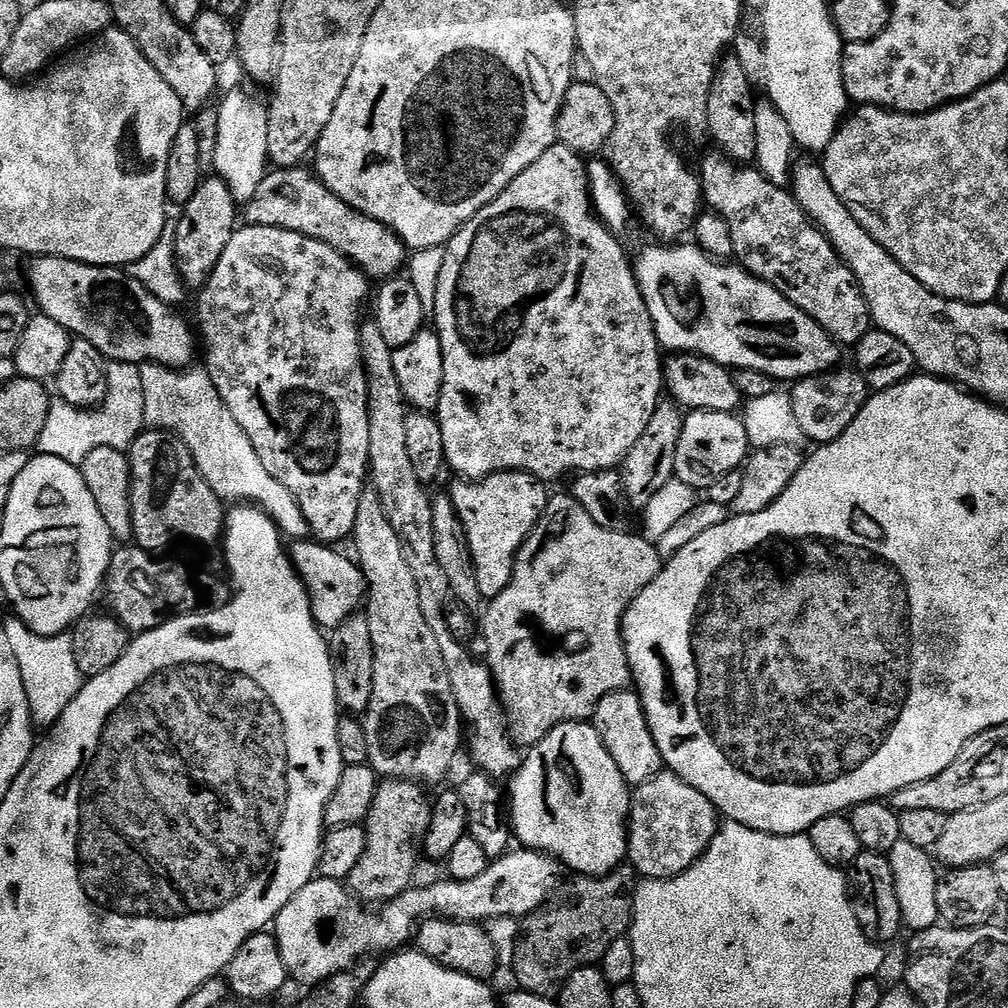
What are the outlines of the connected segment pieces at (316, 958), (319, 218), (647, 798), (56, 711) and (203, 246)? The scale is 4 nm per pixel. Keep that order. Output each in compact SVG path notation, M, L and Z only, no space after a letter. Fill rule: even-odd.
M509 850L495 857L478 878L443 878L429 888L413 886L375 910L362 906L341 881L312 879L286 902L286 906L282 906L274 921L278 954L282 956L289 977L307 986L322 984L334 974L352 968L359 960L379 957L379 952L392 954L403 949L407 945L404 943L413 939L418 925L429 918L475 924L488 922L484 920L504 920L507 916L529 916L544 907L556 891L561 883L562 865L543 852L519 851Z
M308 166L269 171L262 178L262 186L258 186L254 198L243 205L242 220L245 225L294 230L294 234L326 242L326 246L341 252L365 276L376 282L395 277L404 259L410 255L409 249L394 229L342 202L342 198L330 191Z
M662 770L645 784L635 785L632 792L632 809L628 812L627 863L636 869L637 877L646 880L669 880L691 868L707 851L713 838L722 827L722 817L716 807L694 786L673 772Z
M9 614L2 620L2 626L6 630L6 642L10 642L18 668L22 670L33 725L40 727L41 724L44 730L51 729L86 683L86 677L76 660L72 637L68 634L39 636L36 632L31 632L26 622L22 622L15 614Z
M201 179L194 198L190 198L190 202L183 205L181 212L184 213L179 213L176 222L176 269L185 285L193 290L204 287L238 227L236 199L230 194L224 180L211 179Z

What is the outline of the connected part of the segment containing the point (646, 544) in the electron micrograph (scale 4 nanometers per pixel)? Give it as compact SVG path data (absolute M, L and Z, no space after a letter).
M570 494L564 496L553 495L548 501L548 509L544 511L540 521L536 523L535 530L528 535L526 542L520 547L520 553L516 556L516 565L512 571L510 582L502 594L491 597L483 609L482 616L482 636L484 632L484 644L488 647L486 663L492 669L492 681L496 683L496 690L500 693L500 704L504 707L504 715L508 717L508 733L517 745L535 746L540 743L546 734L550 734L559 726L569 722L588 722L592 715L596 713L598 702L606 698L606 694L623 692L633 683L633 672L631 662L628 660L627 648L624 645L624 616L628 613L628 608L638 598L638 594L659 574L662 567L660 552L653 541L643 535L631 536L631 531L625 530L615 532L606 530L586 514L583 506L578 506L578 502Z

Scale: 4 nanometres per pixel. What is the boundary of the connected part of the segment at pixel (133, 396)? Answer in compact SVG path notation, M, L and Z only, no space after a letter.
M116 368L109 371L107 396L93 409L70 406L64 400L52 400L46 424L39 436L37 451L41 455L62 458L80 466L91 451L110 446L126 452L145 429L145 390L138 368Z

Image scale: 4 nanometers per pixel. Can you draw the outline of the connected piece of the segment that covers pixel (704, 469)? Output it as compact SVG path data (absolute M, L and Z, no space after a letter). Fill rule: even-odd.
M694 412L684 417L682 438L678 438L675 479L697 490L711 489L714 482L737 471L747 461L750 445L746 426L731 412Z

